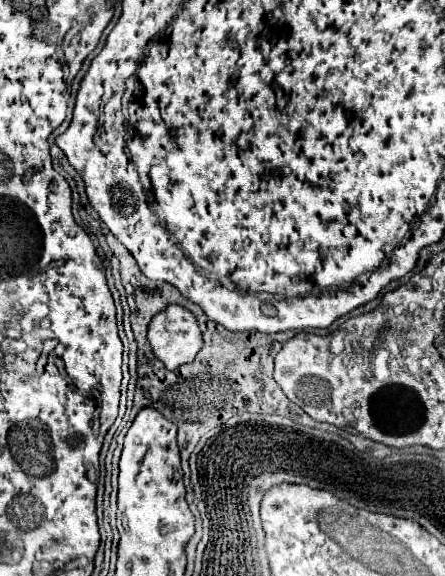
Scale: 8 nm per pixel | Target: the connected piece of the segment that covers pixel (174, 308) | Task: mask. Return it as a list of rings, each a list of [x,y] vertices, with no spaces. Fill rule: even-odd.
[[[169,304],[151,318],[147,338],[157,358],[169,370],[193,362],[197,352],[203,348],[197,318],[179,304]]]

